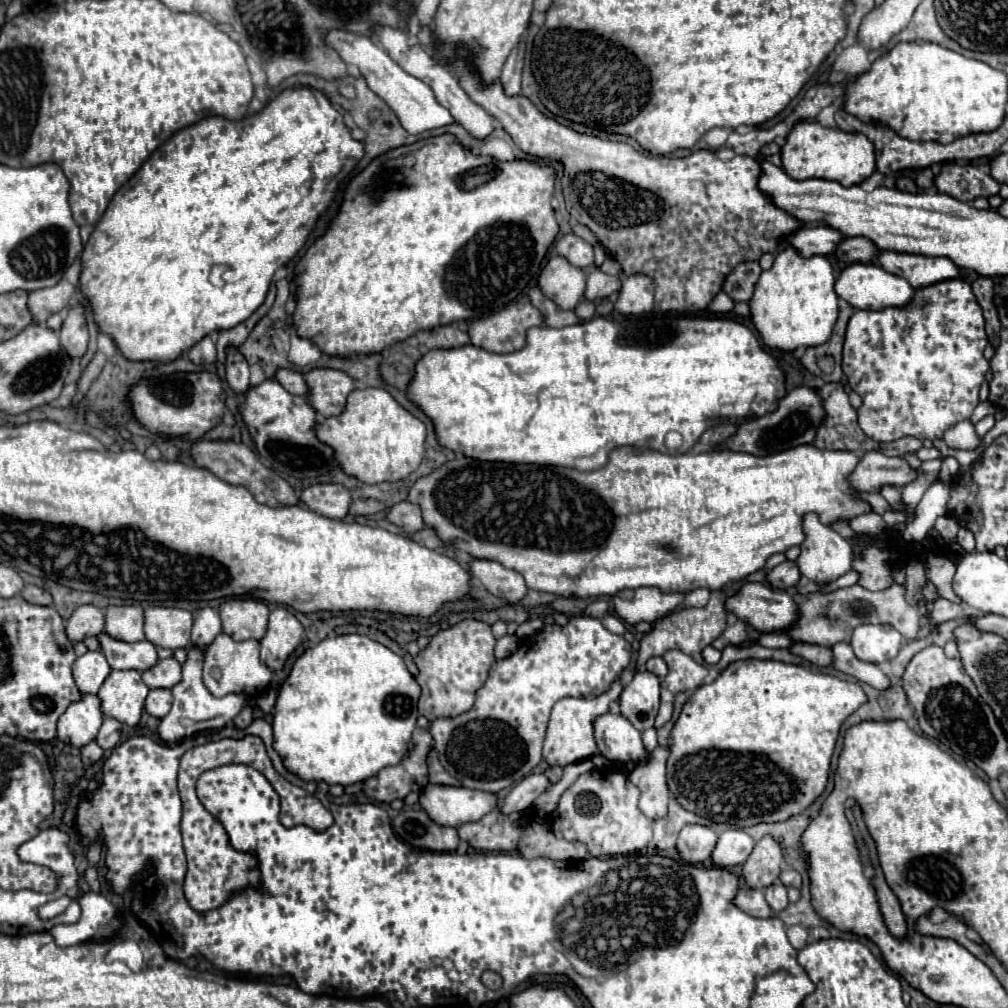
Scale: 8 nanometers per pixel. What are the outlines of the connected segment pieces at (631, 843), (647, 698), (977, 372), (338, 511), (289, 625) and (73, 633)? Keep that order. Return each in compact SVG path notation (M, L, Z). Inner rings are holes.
M593 770L593 772L579 776L575 780L575 784L563 792L563 796L559 798L559 804L551 812L549 820L551 820L553 830L559 838L565 838L569 842L573 842L573 840L583 842L587 846L589 854L595 858L631 854L631 852L639 852L647 846L641 851L642 853L660 854L678 861L680 858L676 842L673 848L667 848L663 852L659 852L655 848L653 824L657 820L645 818L641 814L641 810L637 808L637 802L639 802L639 788L635 784L631 784L631 780L627 778L625 772L621 772L621 770Z
M637 672L621 692L621 714L635 724L639 732L653 728L659 710L659 678L651 672Z
M945 280L941 284L933 284L927 288L917 290L913 302L909 306L903 308L885 308L885 310L855 310L855 314L849 320L847 326L847 338L845 338L845 348L843 348L843 372L849 378L849 386L861 394L863 404L859 408L859 426L863 428L863 432L869 438L877 440L877 442L893 442L899 440L903 436L913 436L919 440L935 440L935 438L943 438L945 430L949 430L951 426L955 426L961 420L969 420L971 414L979 404L979 390L983 380L985 380L985 372L989 370L989 362L983 356L983 350L987 346L987 336L985 336L985 320L983 320L983 310L981 306L975 302L975 296L971 292L971 286L965 280Z
M315 484L303 490L303 506L325 516L325 518L345 518L351 504L351 494L341 484Z
M283 606L271 610L267 634L261 640L261 658L263 664L277 672L283 668L285 660L303 640L301 622Z
M79 606L67 620L67 638L83 642L89 636L101 634L105 628L105 614L97 606Z

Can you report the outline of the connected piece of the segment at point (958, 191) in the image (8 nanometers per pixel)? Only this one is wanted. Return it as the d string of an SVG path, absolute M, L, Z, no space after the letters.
M945 162L933 182L939 192L951 194L961 202L971 202L977 196L989 198L993 194L999 194L999 182L989 172L973 164L963 166L955 162Z

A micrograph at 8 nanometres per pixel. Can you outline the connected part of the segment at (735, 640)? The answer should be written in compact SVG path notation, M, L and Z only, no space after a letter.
M737 618L731 626L727 626L727 630L723 632L723 636L713 642L713 646L715 646L717 650L721 650L721 648L727 646L727 644L741 644L741 642L745 642L745 640L749 638L749 636L747 636L747 630L749 630L747 622L743 622L741 618Z

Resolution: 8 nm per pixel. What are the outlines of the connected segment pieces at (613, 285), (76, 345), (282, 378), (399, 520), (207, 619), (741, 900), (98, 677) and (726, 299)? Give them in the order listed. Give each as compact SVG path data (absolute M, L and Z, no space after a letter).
M599 268L595 272L589 274L587 278L587 290L585 296L587 300L597 300L597 298L607 298L609 294L617 292L621 288L621 278L619 276L609 276L605 272L601 272Z
M75 306L65 318L59 330L59 340L63 342L63 350L67 350L67 356L71 358L83 358L83 354L87 352L89 334L87 334L85 312L81 306Z
M281 368L281 370L277 370L277 376L275 376L275 378L279 380L279 384L281 384L287 392L291 392L291 394L295 394L295 396L307 396L307 394L309 394L309 386L307 386L303 374L299 374L299 372L295 372L295 370L285 370L285 368Z
M399 502L395 504L389 512L387 512L387 520L395 526L399 526L401 530L405 530L407 534L413 534L417 530L423 530L423 518L421 518L421 510L417 504L411 502Z
M213 608L199 610L199 614L195 616L195 622L193 622L191 642L199 648L207 648L215 640L217 634L221 634L221 620L219 620L217 610L213 610Z
M741 886L733 898L735 906L739 906L739 910L747 912L749 916L755 918L769 918L771 916L771 908L765 902L763 890L753 890L753 888L745 888Z
M87 652L73 664L73 678L81 694L97 694L111 668L101 652Z
M721 290L721 292L713 298L713 302L709 304L707 310L709 310L709 312L715 312L715 314L725 314L725 312L731 312L733 306L735 306L735 302L731 300L731 296Z

